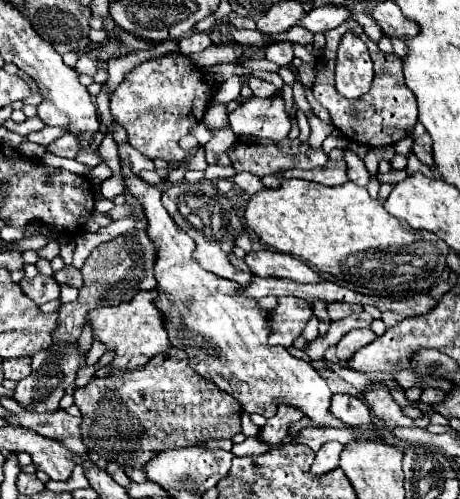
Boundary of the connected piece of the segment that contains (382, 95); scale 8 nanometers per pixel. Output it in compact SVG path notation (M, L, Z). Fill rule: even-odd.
M355 21L343 23L333 31L325 33L327 39L327 47L325 47L325 55L315 63L315 83L313 83L313 93L315 99L329 111L333 125L351 141L367 145L367 147L387 147L387 145L395 145L397 141L401 141L403 137L411 135L413 125L417 121L417 101L413 91L409 91L409 87L405 85L403 79L403 61L397 55L385 55L379 51L379 47L363 33L363 28L359 27ZM345 31L357 31L357 36L365 39L365 43L369 43L369 53L373 59L373 71L375 71L375 81L371 85L371 89L359 97L359 99L347 99L343 95L339 95L339 91L335 89L335 79L333 79L333 67L335 67L337 57L337 47L341 41L341 35L345 35Z

